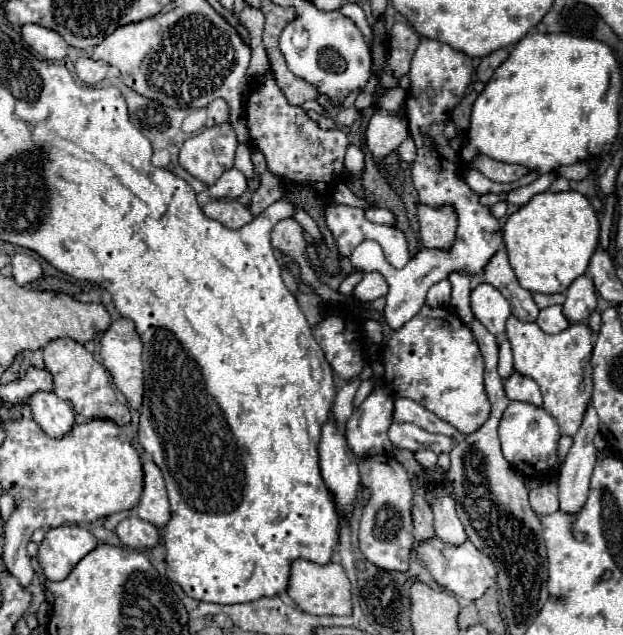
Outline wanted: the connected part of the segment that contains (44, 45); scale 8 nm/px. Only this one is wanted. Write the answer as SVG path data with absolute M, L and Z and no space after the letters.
M25 24L21 36L29 48L33 48L45 60L61 60L67 54L67 42L53 30L37 24Z

